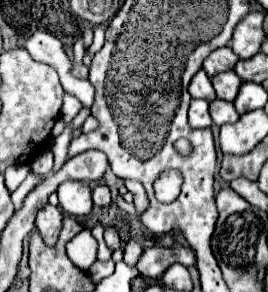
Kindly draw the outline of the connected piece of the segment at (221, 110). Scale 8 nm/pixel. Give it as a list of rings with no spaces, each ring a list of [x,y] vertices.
[[[219,98],[209,104],[209,114],[213,118],[213,124],[217,124],[217,126],[239,120],[239,114],[237,114],[233,102],[225,102],[225,100],[219,100]]]

